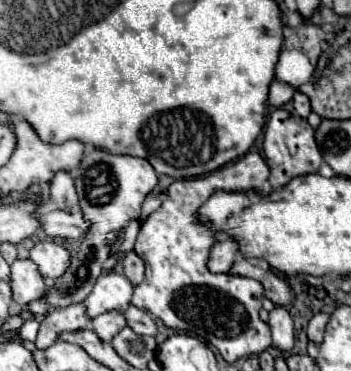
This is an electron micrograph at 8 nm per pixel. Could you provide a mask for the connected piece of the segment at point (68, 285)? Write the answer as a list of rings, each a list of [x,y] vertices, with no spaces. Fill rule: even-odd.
[[[94,146],[86,148],[86,154],[80,162],[80,170],[76,172],[76,192],[82,204],[82,212],[92,224],[70,268],[54,282],[54,290],[46,290],[44,298],[48,300],[50,308],[66,308],[70,304],[86,300],[86,296],[92,292],[98,276],[104,270],[104,260],[110,254],[110,242],[126,226],[128,220],[138,218],[140,204],[156,186],[158,174],[146,158],[112,154]]]

